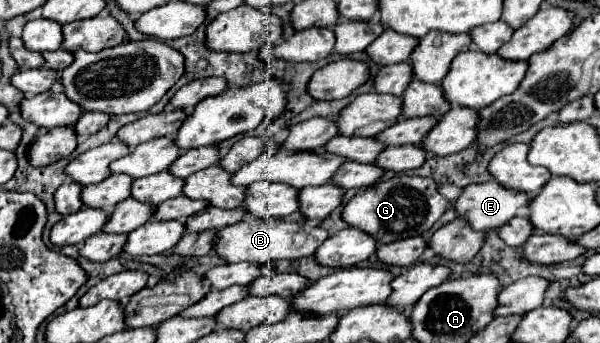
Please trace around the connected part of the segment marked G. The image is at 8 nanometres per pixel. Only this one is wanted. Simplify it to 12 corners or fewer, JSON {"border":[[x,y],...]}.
{"border":[[393,176],[353,196],[349,226],[387,244],[447,210],[433,178]]}

